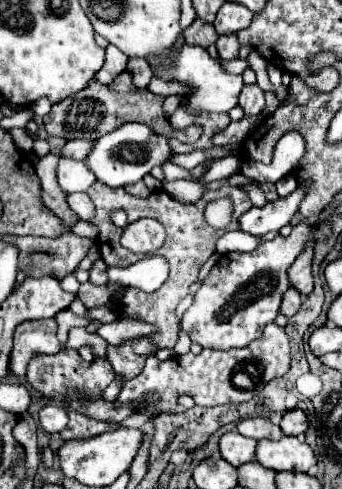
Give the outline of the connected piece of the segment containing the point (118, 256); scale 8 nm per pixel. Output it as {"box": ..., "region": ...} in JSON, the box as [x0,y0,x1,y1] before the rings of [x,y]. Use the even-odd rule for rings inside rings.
{"box":[88,181,252,349],"region":[[[96,181],[88,189],[88,195],[90,195],[90,199],[96,205],[94,225],[100,231],[98,233],[100,255],[102,255],[102,259],[104,259],[106,265],[128,267],[128,265],[144,259],[142,253],[140,255],[138,253],[130,253],[128,249],[124,249],[120,245],[120,227],[116,227],[112,223],[112,219],[110,219],[112,211],[116,211],[116,209],[126,211],[128,221],[136,221],[140,217],[154,217],[154,219],[158,219],[164,225],[164,229],[166,229],[166,241],[158,249],[158,255],[162,255],[168,261],[168,265],[170,265],[170,275],[168,275],[166,283],[160,289],[156,289],[154,293],[144,293],[144,291],[140,291],[136,287],[126,287],[124,293],[122,293],[122,297],[118,299],[118,315],[120,317],[136,317],[136,319],[142,319],[142,321],[154,325],[156,333],[146,335],[146,339],[150,339],[158,347],[170,347],[172,349],[176,345],[176,339],[178,339],[178,333],[180,333],[180,323],[178,323],[178,317],[176,317],[178,303],[188,295],[190,285],[198,279],[198,273],[200,273],[202,265],[216,251],[216,241],[226,231],[238,229],[238,217],[242,213],[246,213],[248,209],[252,209],[250,199],[246,197],[244,191],[238,191],[238,187],[220,187],[218,191],[208,191],[206,189],[204,195],[196,203],[180,203],[174,197],[170,197],[166,191],[152,191],[150,197],[138,199],[138,197],[128,195],[124,189],[104,187],[104,185],[100,185],[100,181]],[[218,197],[230,197],[234,201],[234,215],[232,215],[232,221],[230,221],[230,225],[226,229],[214,229],[204,219],[204,205],[206,205],[206,201],[212,201],[212,199],[218,199]]]}

